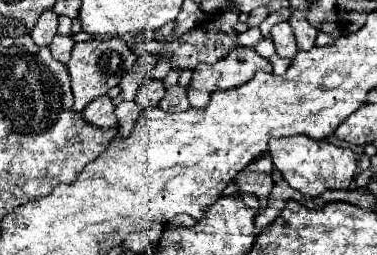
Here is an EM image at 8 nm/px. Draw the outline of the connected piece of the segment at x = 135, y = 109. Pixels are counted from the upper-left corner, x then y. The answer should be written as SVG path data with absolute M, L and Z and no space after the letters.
M123 101L115 107L115 115L119 119L119 125L121 125L121 133L123 135L129 135L131 129L133 129L133 123L135 119L141 115L141 107L135 103L135 101Z

